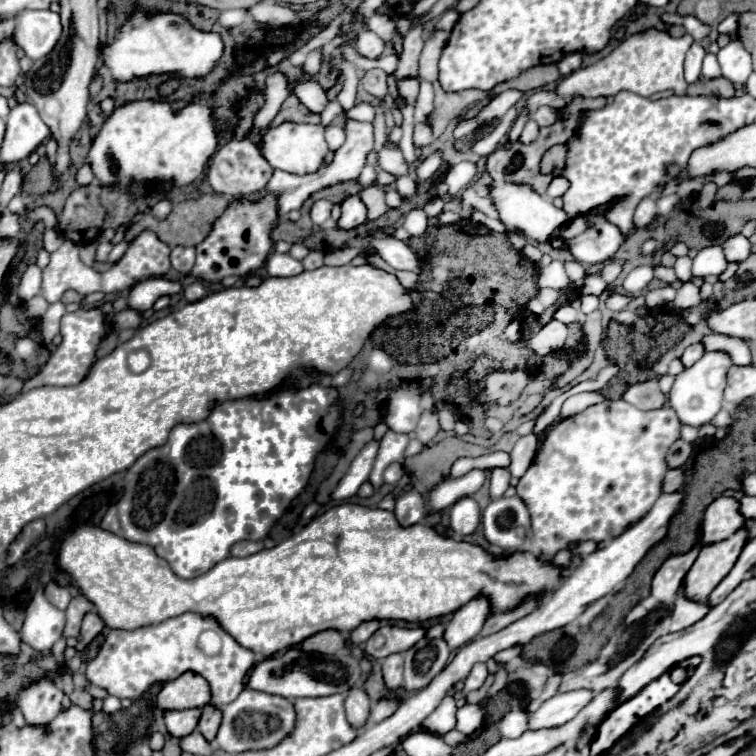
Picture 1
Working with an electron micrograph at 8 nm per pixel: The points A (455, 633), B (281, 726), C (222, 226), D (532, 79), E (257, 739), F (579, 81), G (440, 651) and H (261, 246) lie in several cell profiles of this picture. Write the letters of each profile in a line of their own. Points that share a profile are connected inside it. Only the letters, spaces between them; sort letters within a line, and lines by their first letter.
A
B E
C H
D
F
G

